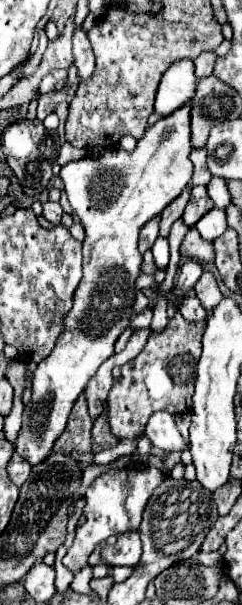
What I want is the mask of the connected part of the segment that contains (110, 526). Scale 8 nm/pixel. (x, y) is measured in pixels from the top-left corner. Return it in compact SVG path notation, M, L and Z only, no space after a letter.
M143 468L143 470L111 470L101 474L99 478L93 480L93 484L87 488L85 492L85 518L87 522L83 526L77 528L75 534L75 542L69 548L69 552L63 556L63 564L71 570L71 572L79 572L81 568L87 566L87 558L93 552L93 548L99 542L105 542L109 536L115 534L123 534L123 532L131 532L137 530L141 524L141 514L143 508L151 496L151 492L163 482L163 474L157 468Z

